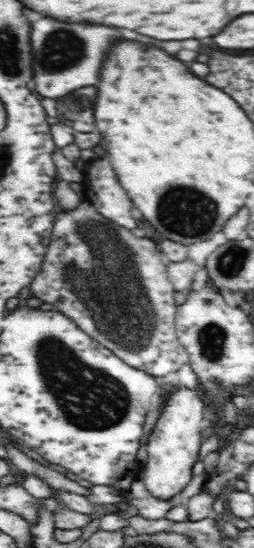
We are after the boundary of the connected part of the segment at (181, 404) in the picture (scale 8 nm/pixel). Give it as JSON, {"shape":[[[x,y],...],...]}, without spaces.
{"shape":[[[176,385],[169,392],[159,396],[156,399],[156,407],[158,403],[159,414],[144,440],[143,477],[146,488],[152,495],[168,499],[184,489],[190,481],[190,471],[198,468],[196,458],[202,445],[200,429],[206,424],[204,418],[206,405],[200,398],[198,390],[184,385],[180,387]]]}

